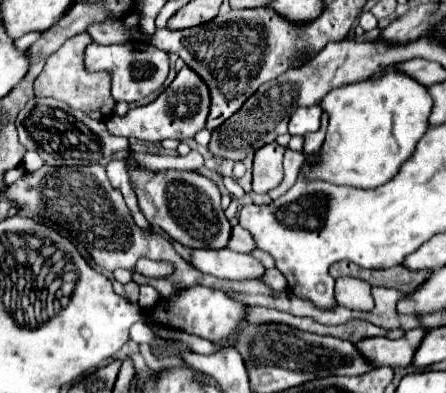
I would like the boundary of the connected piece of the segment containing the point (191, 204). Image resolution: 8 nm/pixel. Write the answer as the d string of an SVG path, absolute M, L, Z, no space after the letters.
M131 154L125 158L125 162L133 190L139 198L139 208L151 226L159 226L185 248L227 248L231 238L231 224L221 210L221 192L209 178L197 172L181 170L151 172L141 168Z

